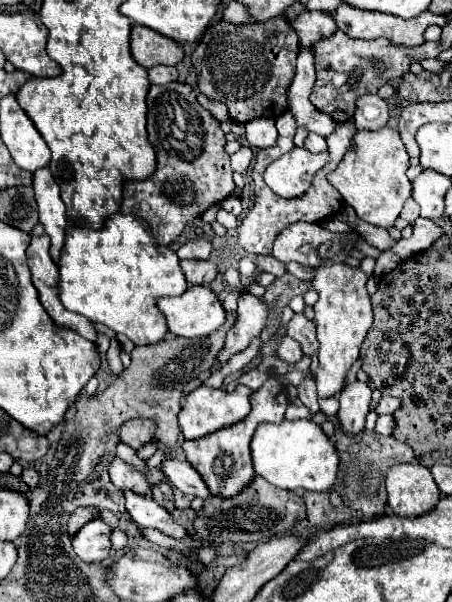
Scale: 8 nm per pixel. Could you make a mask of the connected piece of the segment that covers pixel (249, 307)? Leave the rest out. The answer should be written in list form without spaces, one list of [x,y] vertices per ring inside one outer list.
[[[242,293],[238,299],[238,323],[228,331],[226,345],[216,355],[212,363],[212,373],[222,369],[228,359],[240,351],[244,351],[252,339],[260,335],[260,331],[266,325],[268,309],[260,297],[254,297],[250,293]]]

